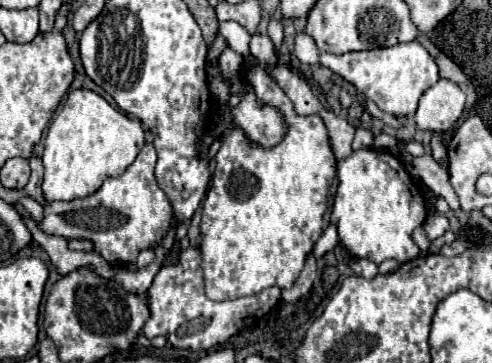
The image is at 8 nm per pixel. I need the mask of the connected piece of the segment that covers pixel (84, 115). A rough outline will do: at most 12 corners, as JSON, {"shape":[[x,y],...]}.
{"shape":[[72,90],[44,140],[46,200],[120,176],[144,130]]}

